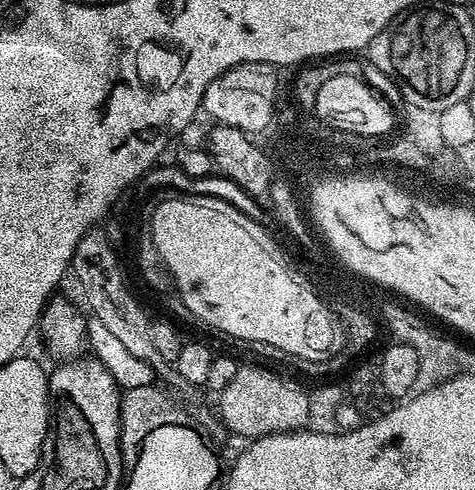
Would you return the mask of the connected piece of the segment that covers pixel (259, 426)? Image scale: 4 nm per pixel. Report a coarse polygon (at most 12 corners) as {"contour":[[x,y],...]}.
{"contour":[[240,366],[218,392],[231,435],[259,438],[308,423],[306,388]]}

